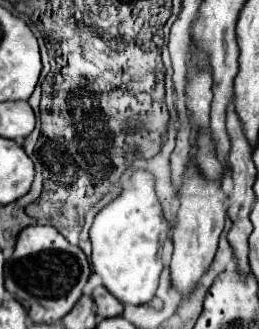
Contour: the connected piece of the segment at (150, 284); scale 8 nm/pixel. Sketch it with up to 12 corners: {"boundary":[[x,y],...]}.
{"boundary":[[154,177],[90,227],[92,271],[122,305],[152,301],[168,223]]}

